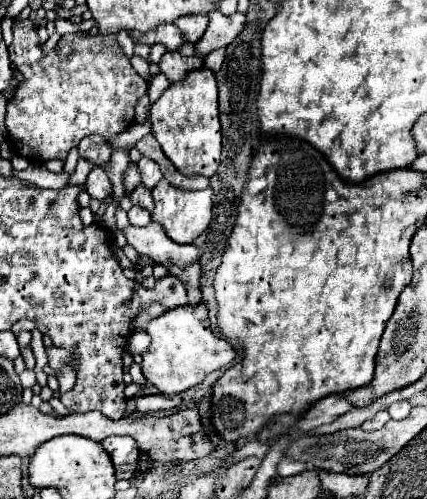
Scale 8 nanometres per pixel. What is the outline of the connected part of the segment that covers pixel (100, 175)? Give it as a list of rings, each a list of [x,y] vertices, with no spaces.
[[[94,167],[90,171],[88,181],[86,181],[86,191],[90,197],[94,197],[98,201],[104,201],[108,195],[112,195],[112,183],[100,167]]]

